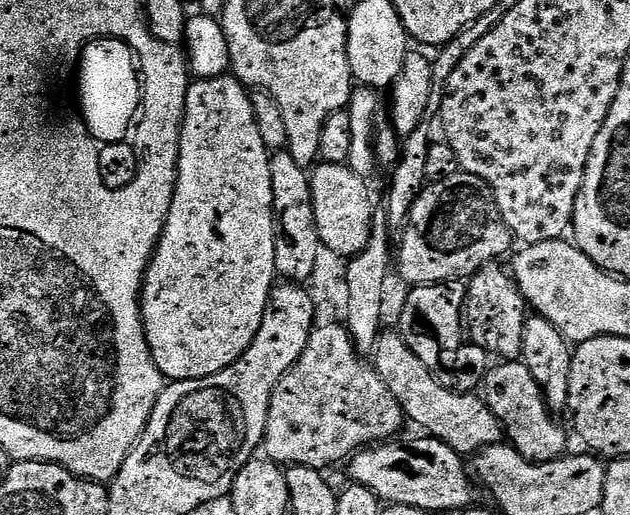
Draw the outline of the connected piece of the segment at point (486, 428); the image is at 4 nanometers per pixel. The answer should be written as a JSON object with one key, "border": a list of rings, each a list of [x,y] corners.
{"border":[[[398,332],[381,333],[376,348],[370,355],[370,362],[382,384],[390,388],[394,400],[398,400],[398,404],[403,408],[405,419],[421,426],[425,435],[454,448],[457,454],[475,456],[481,450],[499,446],[505,441],[504,427],[500,425],[494,412],[490,412],[483,397],[475,393],[459,394],[450,388],[442,388],[442,384],[434,380],[426,364],[422,364],[422,360],[414,356],[414,352]]]}

